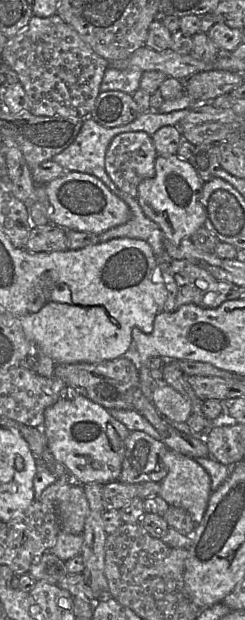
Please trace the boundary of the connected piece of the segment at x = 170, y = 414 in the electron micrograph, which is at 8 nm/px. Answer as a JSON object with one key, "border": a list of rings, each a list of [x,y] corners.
{"border":[[[169,386],[155,387],[151,402],[163,417],[174,422],[186,422],[193,413],[191,403]]]}

